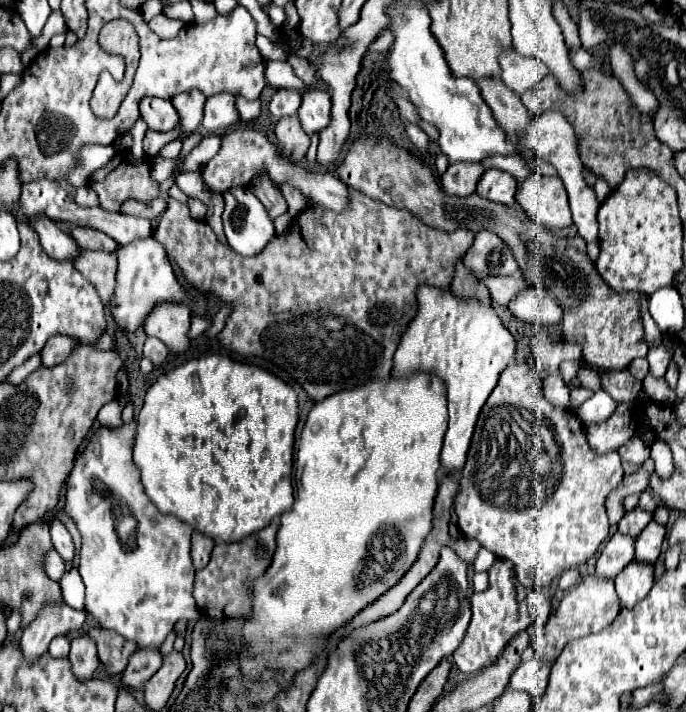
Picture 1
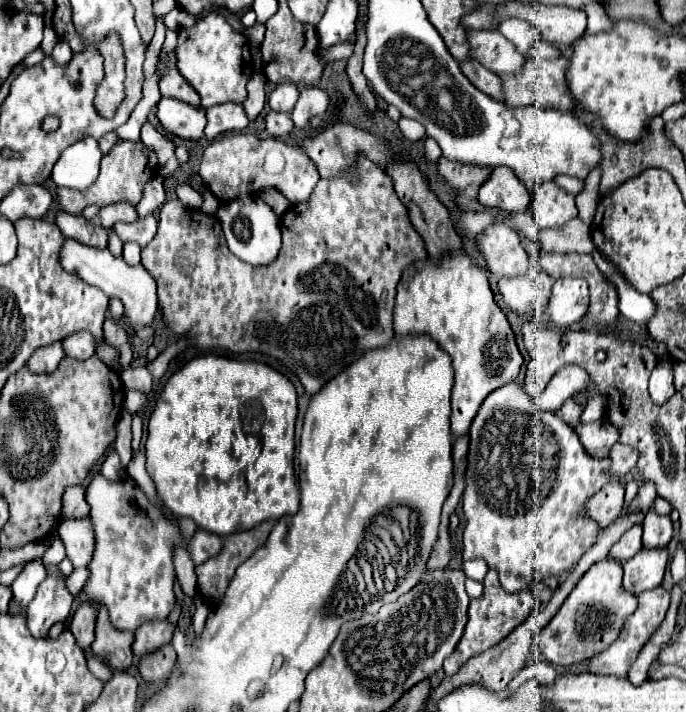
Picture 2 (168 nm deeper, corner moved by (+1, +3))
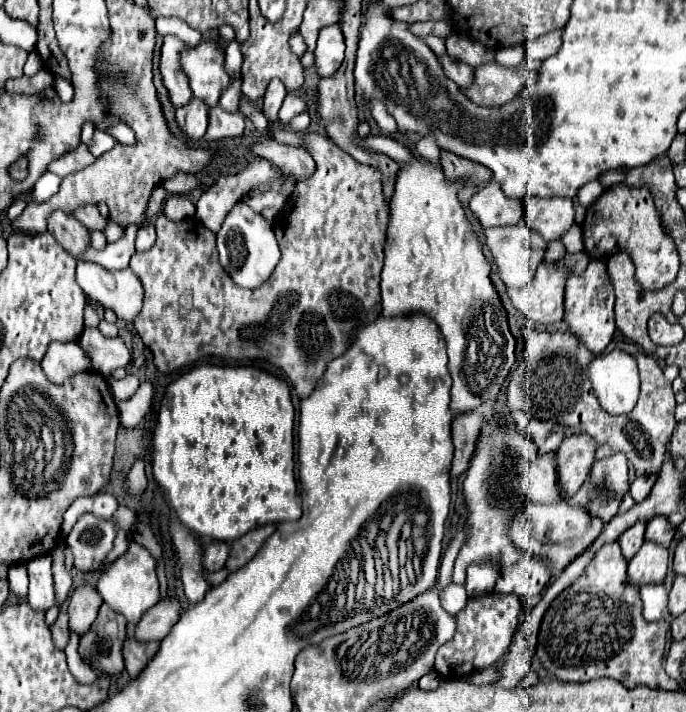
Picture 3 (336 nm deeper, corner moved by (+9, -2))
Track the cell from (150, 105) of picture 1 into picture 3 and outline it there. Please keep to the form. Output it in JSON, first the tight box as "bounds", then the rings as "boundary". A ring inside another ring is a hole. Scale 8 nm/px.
{"bounds":[176,99,208,139],"boundary":[[[192,99],[188,105],[176,109],[176,123],[188,139],[202,139],[208,127],[208,109],[202,101]]]}

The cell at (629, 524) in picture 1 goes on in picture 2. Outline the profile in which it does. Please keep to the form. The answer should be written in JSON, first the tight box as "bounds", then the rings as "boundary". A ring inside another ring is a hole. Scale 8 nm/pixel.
{"bounds":[630,482,656,512],"boundary":[[[644,482],[630,506],[630,510],[638,510],[638,512],[646,512],[650,510],[650,506],[654,504],[654,498],[656,498],[656,486],[654,482]]]}

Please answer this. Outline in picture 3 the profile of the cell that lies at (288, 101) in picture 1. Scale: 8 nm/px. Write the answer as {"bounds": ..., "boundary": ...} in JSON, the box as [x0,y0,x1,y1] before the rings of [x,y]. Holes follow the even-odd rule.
{"bounds":[264,79,286,123],"boundary":[[[272,79],[264,93],[264,115],[274,123],[278,121],[278,111],[282,107],[284,97],[286,97],[286,87],[282,85],[282,81]]]}

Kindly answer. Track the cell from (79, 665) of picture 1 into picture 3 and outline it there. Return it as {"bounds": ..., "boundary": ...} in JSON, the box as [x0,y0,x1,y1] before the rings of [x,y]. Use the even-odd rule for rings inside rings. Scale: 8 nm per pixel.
{"bounds":[68,587,102,635],"boundary":[[[78,587],[70,599],[70,607],[68,607],[68,615],[70,615],[70,629],[78,635],[86,633],[92,625],[92,621],[96,619],[98,607],[102,605],[102,597],[100,593],[90,587]]]}

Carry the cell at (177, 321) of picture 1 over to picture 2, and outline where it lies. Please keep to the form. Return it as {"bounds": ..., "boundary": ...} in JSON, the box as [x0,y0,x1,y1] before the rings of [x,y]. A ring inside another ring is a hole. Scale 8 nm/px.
{"bounds":[62,238,158,326],"boundary":[[[66,238],[66,248],[62,248],[62,266],[68,272],[78,274],[86,284],[102,290],[108,298],[118,298],[124,304],[126,318],[134,326],[148,326],[154,320],[154,314],[158,312],[158,298],[156,298],[156,282],[146,272],[142,264],[128,266],[124,258],[116,258],[110,254],[108,248],[90,248],[84,244],[78,244],[74,240]]]}

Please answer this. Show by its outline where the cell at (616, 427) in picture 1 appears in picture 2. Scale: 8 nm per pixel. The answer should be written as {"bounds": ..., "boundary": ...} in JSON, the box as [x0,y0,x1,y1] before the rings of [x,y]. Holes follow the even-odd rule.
{"bounds":[574,420,618,460],"boundary":[[[606,420],[578,424],[574,430],[580,438],[580,444],[586,448],[586,452],[598,460],[608,456],[610,446],[618,442],[618,430],[610,428],[610,424],[606,424]]]}

